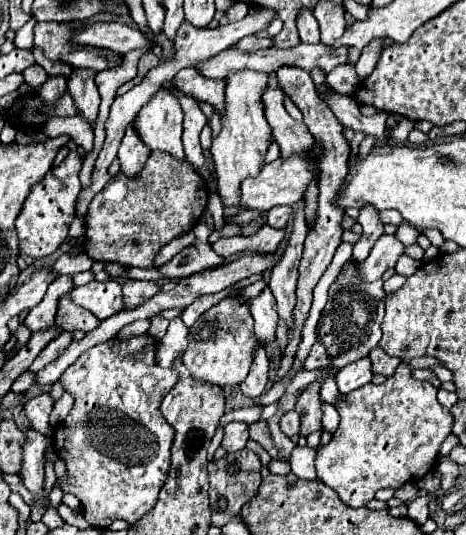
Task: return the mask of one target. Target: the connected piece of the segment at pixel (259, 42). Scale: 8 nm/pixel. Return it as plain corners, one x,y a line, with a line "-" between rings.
250,35
242,38
236,47
242,52
252,52
259,49
267,49
272,47
272,38
258,38
255,35

